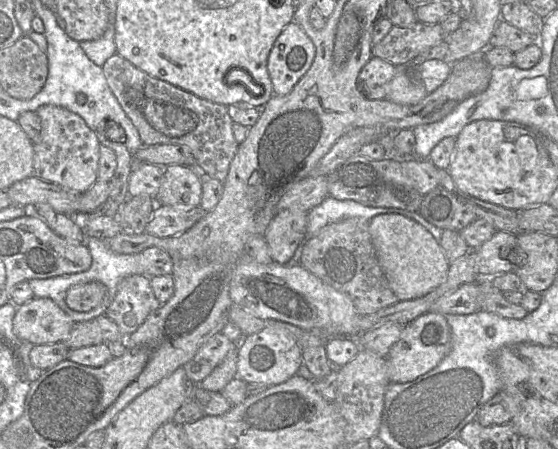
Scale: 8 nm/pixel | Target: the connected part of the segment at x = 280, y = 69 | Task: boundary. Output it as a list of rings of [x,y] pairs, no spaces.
[[[290,22],[276,38],[267,59],[273,95],[287,95],[310,68],[315,46],[303,29]]]

